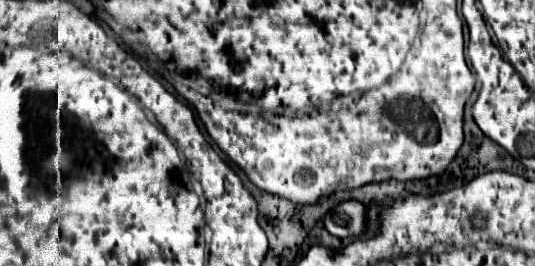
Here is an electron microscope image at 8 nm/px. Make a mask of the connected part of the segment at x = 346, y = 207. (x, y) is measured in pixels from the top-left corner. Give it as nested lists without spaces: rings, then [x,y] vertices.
[[[349,200],[337,204],[327,216],[325,216],[325,228],[337,236],[337,238],[351,238],[365,232],[365,206],[361,202]]]

